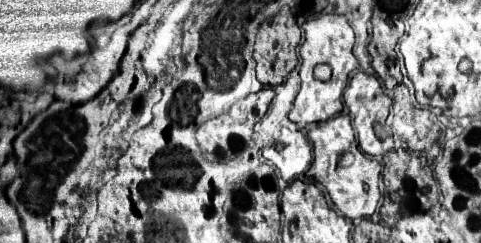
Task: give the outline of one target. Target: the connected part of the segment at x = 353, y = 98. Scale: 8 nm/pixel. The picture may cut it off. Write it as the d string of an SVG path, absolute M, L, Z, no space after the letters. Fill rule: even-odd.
M360 70L354 72L354 76L348 82L348 88L344 90L344 106L346 106L348 116L352 118L352 126L356 130L360 150L372 158L382 158L384 154L394 150L394 138L392 136L378 138L378 134L376 134L376 124L386 126L390 104L392 104L392 100L386 96L382 84L378 82L378 78L374 74L366 74Z

